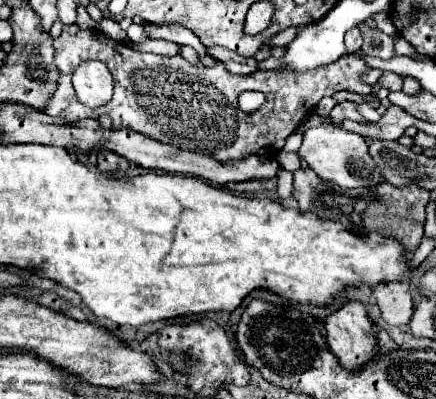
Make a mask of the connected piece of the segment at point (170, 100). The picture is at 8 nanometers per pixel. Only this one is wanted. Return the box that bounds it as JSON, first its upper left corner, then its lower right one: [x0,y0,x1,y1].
[48,25,372,163]

